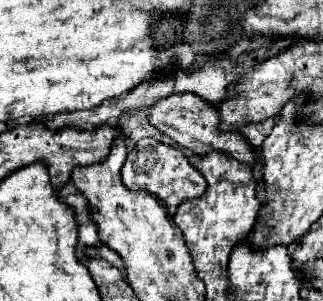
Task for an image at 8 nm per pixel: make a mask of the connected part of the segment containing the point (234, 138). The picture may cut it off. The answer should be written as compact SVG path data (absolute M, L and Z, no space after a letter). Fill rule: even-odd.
M191 92L171 94L171 96L159 100L155 106L149 108L147 120L159 132L167 134L173 142L177 142L181 148L189 148L191 152L195 152L199 156L205 156L211 150L217 150L217 152L227 152L233 158L255 166L255 154L253 154L251 146L241 138L241 134L239 132L223 132L223 130L219 130L219 114L217 114L217 110L207 100L203 100L203 98L199 98L199 96L191 94Z

